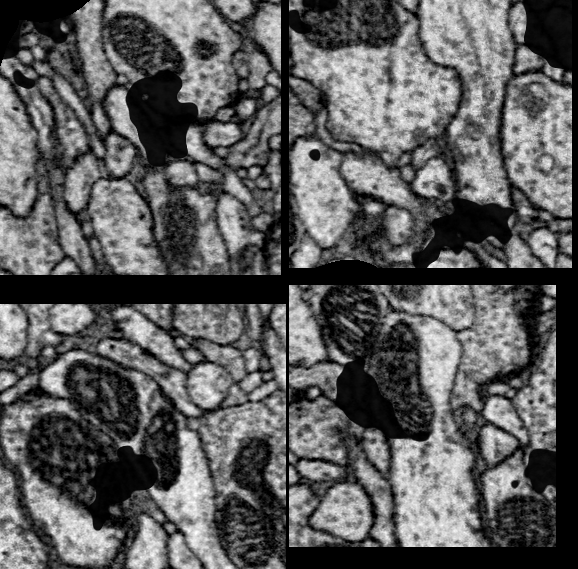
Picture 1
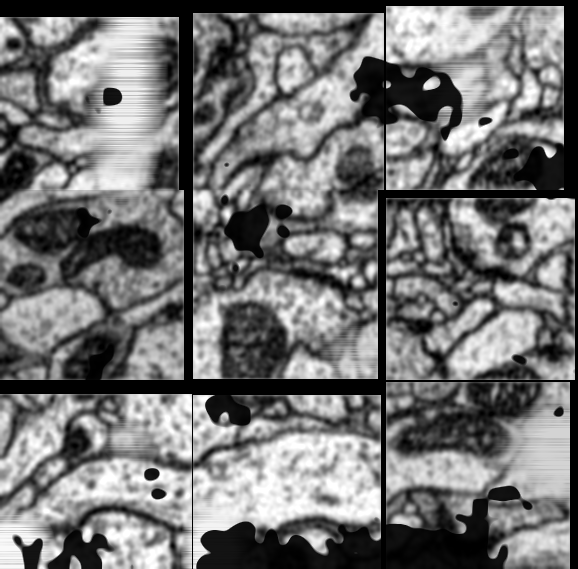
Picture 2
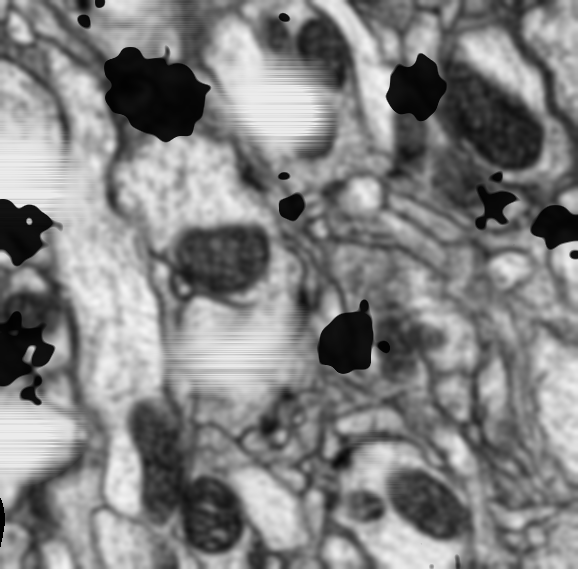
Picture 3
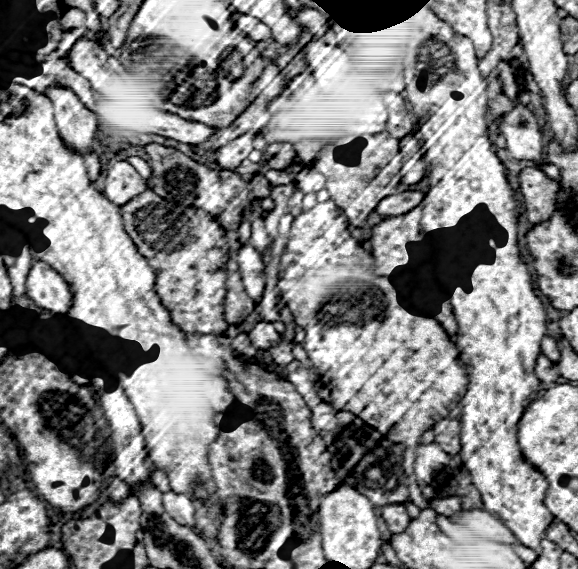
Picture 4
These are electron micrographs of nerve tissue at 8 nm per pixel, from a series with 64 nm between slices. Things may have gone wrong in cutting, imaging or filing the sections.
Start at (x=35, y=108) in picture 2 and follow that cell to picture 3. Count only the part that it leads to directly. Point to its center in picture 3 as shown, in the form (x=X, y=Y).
(x=473, y=4)

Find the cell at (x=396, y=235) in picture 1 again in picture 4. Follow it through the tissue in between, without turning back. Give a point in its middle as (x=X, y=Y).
(x=396, y=516)

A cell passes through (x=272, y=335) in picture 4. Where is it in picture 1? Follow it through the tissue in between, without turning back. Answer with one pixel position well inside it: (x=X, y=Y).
(x=252, y=358)

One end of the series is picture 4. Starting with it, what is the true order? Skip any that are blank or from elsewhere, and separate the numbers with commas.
4, 2, 3, 1

